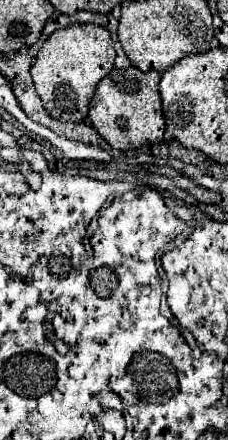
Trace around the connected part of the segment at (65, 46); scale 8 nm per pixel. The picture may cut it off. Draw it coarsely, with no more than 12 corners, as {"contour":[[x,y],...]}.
{"contour":[[73,24],[31,76],[51,118],[81,122],[113,68],[105,26]]}

